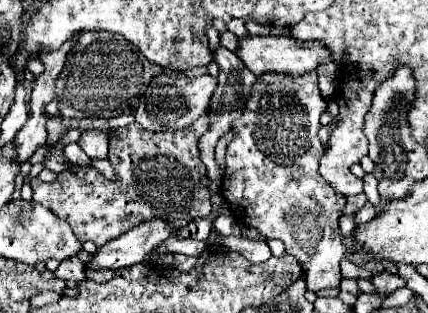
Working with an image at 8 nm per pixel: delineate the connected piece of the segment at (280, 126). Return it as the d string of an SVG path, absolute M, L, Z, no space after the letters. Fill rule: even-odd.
M312 72L312 74L304 74L304 76L300 76L300 78L290 78L290 76L284 76L284 74L262 74L258 80L256 80L256 84L252 86L252 98L246 102L246 108L244 108L244 114L236 120L236 122L232 122L232 132L234 132L234 138L232 138L232 142L228 144L228 150L226 150L226 170L224 170L224 180L222 180L222 196L226 198L226 202L230 204L230 210L234 212L234 216L236 216L236 212L238 212L238 220L244 224L244 226L252 226L252 228L256 228L256 230L260 230L266 238L278 238L278 240L282 240L284 242L284 246L286 246L286 252L288 254L292 254L292 256L296 256L298 258L298 262L302 264L302 268L304 268L304 272L306 272L306 286L308 286L308 290L312 290L312 292L318 292L318 290L324 290L324 288L338 288L340 286L340 280L342 280L342 276L340 276L340 258L348 252L346 250L346 246L342 244L342 236L338 234L338 218L340 218L340 214L342 214L342 208L344 208L344 204L346 204L346 198L342 196L342 194L338 194L336 190L332 190L332 186L330 184L326 184L324 182L324 178L320 176L320 172L318 172L318 164L320 164L320 158L324 156L324 148L322 148L322 144L320 144L320 140L318 140L318 128L320 128L320 114L326 110L326 100L320 96L320 90L318 90L318 84L316 84L316 72Z

